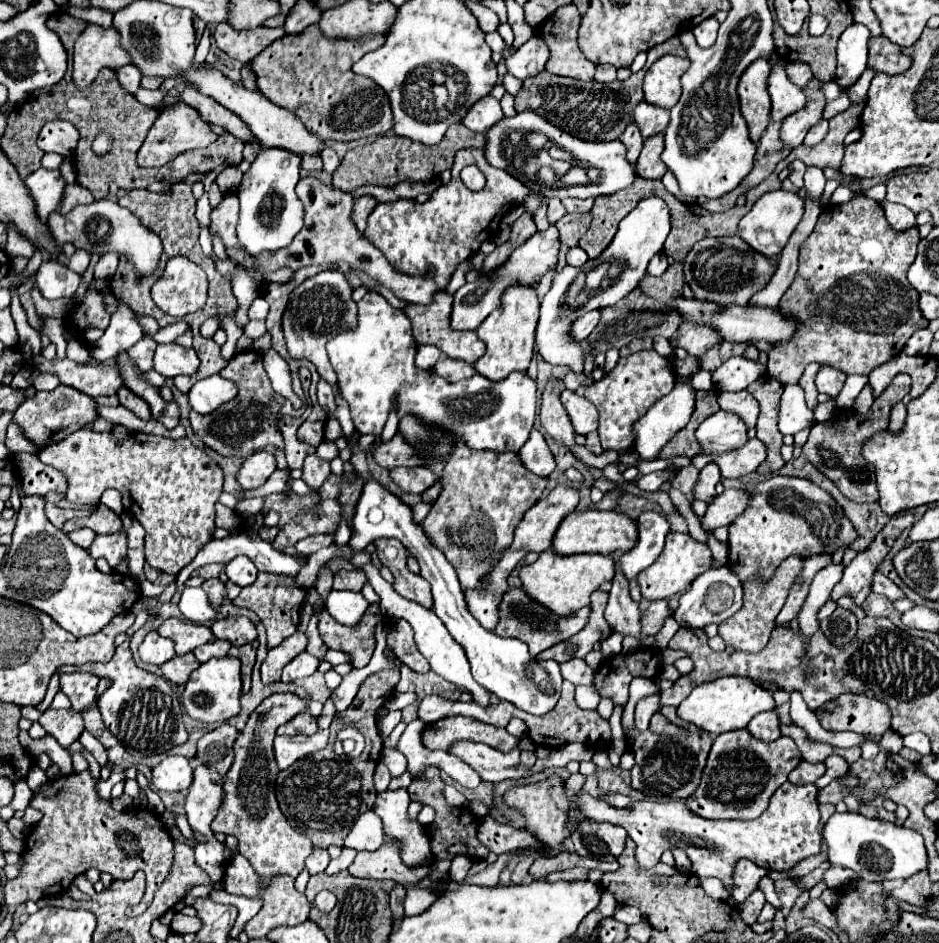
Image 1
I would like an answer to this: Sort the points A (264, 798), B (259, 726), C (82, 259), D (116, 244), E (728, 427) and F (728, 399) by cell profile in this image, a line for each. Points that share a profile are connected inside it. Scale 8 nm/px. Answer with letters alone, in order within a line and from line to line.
A B
C
D
E
F

